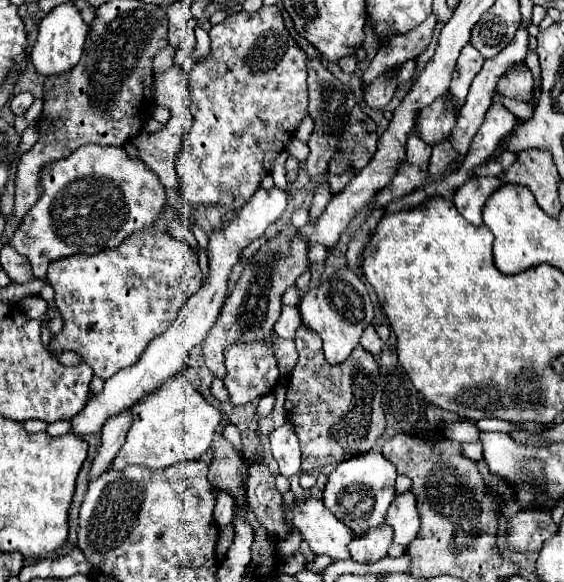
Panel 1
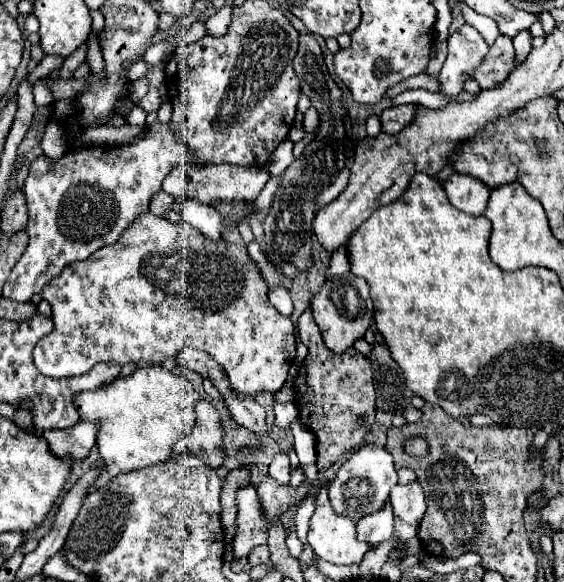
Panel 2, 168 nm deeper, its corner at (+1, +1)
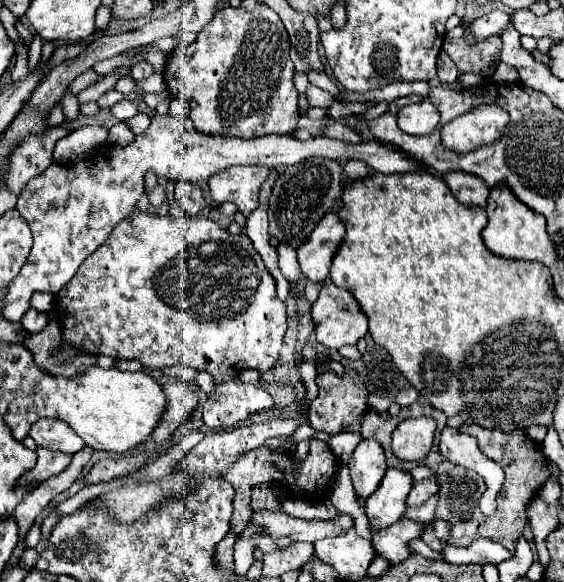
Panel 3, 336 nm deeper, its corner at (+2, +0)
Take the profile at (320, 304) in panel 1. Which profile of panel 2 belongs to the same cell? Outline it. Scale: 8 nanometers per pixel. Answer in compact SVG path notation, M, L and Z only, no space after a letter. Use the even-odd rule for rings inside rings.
M351 274L327 280L323 284L323 288L313 296L311 310L313 310L315 322L321 330L325 346L335 354L345 352L355 340L363 338L363 334L367 332L367 328L371 326L371 320L373 320L373 302L371 302L367 284L363 278L355 278Z

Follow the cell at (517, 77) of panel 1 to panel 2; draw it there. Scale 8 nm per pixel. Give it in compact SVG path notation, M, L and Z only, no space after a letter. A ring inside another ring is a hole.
M499 36L495 40L495 44L489 48L487 56L483 58L483 64L479 64L479 68L475 70L475 76L471 76L473 80L477 80L477 84L487 90L493 88L495 84L501 84L509 72L513 70L513 42L509 36Z

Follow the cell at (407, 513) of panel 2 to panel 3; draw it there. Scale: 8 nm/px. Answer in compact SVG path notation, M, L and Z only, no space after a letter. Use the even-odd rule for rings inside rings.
M434 479L418 481L418 483L414 483L412 491L408 493L406 505L408 505L408 507L420 507L420 505L424 505L436 491L438 491L438 485L436 485Z

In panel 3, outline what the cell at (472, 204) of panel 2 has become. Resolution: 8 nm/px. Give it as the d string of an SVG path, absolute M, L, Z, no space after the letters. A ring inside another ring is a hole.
M446 173L442 179L460 203L472 207L486 205L486 183L480 177L470 177L468 173Z

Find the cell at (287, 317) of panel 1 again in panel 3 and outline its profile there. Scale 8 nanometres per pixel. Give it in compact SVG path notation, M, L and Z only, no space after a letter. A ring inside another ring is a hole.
M270 169L270 175L268 175L268 181L262 183L260 187L260 205L248 215L246 219L246 235L250 237L254 249L260 253L262 261L264 261L264 267L268 269L268 273L276 279L277 295L284 303L288 297L288 280L282 276L282 271L278 267L278 259L276 259L276 249L270 245L270 237L268 237L268 219L266 219L266 211L268 211L268 199L270 199L270 191L272 191L272 185L278 177L278 171L276 169Z

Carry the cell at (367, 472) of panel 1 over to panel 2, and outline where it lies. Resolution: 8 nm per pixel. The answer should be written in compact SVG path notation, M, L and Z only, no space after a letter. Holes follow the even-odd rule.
M365 444L341 466L335 480L331 482L329 500L331 500L333 512L357 522L359 518L383 508L395 484L397 484L397 470L393 466L393 456L383 446Z

